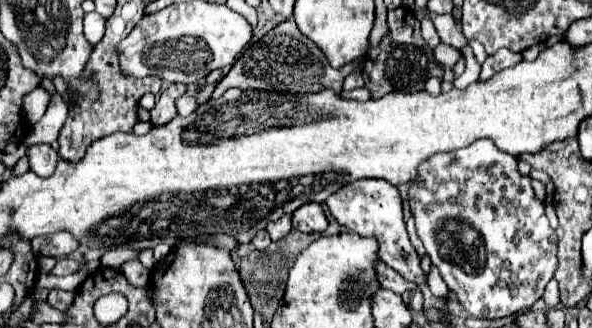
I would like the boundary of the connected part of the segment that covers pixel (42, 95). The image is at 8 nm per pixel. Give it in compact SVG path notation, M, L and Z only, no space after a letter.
M38 87L38 89L30 91L24 97L24 115L26 115L26 121L30 125L34 125L36 121L42 119L42 115L46 113L48 101L50 101L50 95L48 95L48 91L44 87Z

